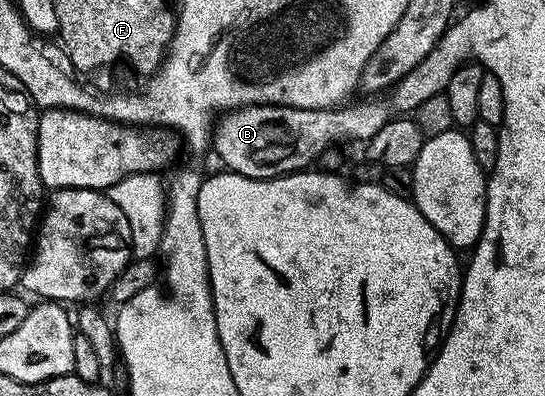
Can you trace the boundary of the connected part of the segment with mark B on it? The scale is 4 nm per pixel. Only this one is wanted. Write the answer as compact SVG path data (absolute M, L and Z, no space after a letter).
M358 100L333 108L293 108L279 104L249 104L247 108L231 108L212 132L212 145L225 167L231 172L271 180L288 172L305 169L321 152L340 140L368 142L392 119L392 108L382 100Z

